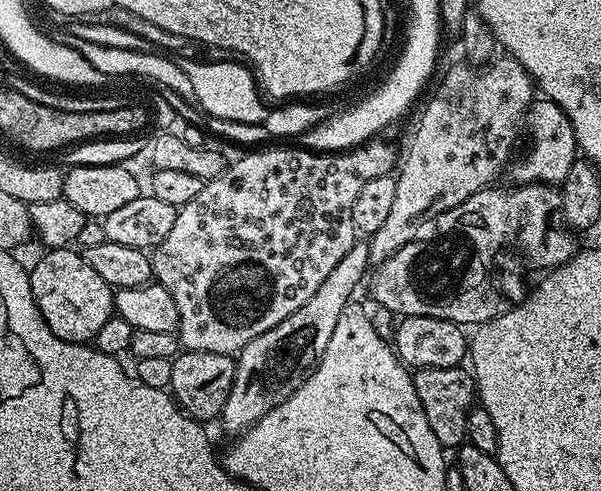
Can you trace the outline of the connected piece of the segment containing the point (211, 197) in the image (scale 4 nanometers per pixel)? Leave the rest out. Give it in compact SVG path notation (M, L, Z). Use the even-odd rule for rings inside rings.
M373 139L366 144L357 145L353 149L348 149L345 152L311 152L307 148L296 147L296 149L258 149L255 153L246 153L239 161L231 160L226 166L226 170L211 181L205 182L200 191L200 195L196 195L196 199L192 199L192 203L184 203L176 215L176 223L172 223L172 231L168 231L168 236L162 240L152 251L152 277L157 284L168 287L168 295L172 295L172 299L176 302L178 311L178 327L177 335L181 348L186 351L208 351L209 353L229 353L237 355L242 352L244 346L252 343L252 339L256 339L256 335L264 335L264 331L272 331L272 327L276 327L276 323L284 323L284 319L288 319L288 315L292 315L292 311L296 311L300 307L304 307L304 303L308 303L308 299L312 299L312 295L316 295L316 291L320 287L320 283L324 283L324 279L328 279L328 274L336 267L336 263L340 263L340 259L344 259L344 255L348 255L348 251L356 243L356 230L352 223L352 207L356 200L356 195L362 188L364 183L368 183L368 179L376 179L384 177L395 172L396 166L400 161L400 153L393 149L384 139Z

